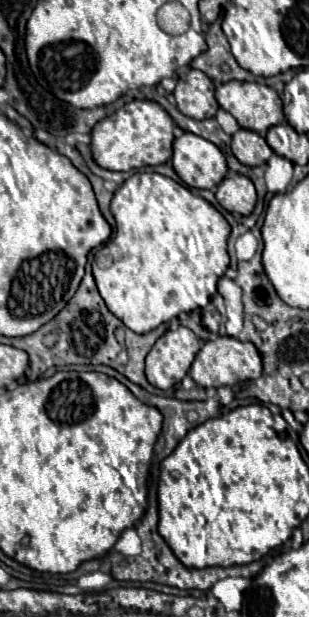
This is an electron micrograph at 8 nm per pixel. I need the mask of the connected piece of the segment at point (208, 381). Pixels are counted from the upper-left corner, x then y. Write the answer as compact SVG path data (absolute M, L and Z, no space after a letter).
M218 336L214 340L208 340L202 350L196 354L196 360L192 362L190 376L192 380L202 388L220 388L220 386L232 386L236 382L254 380L262 374L262 360L254 344L240 342L230 336Z

